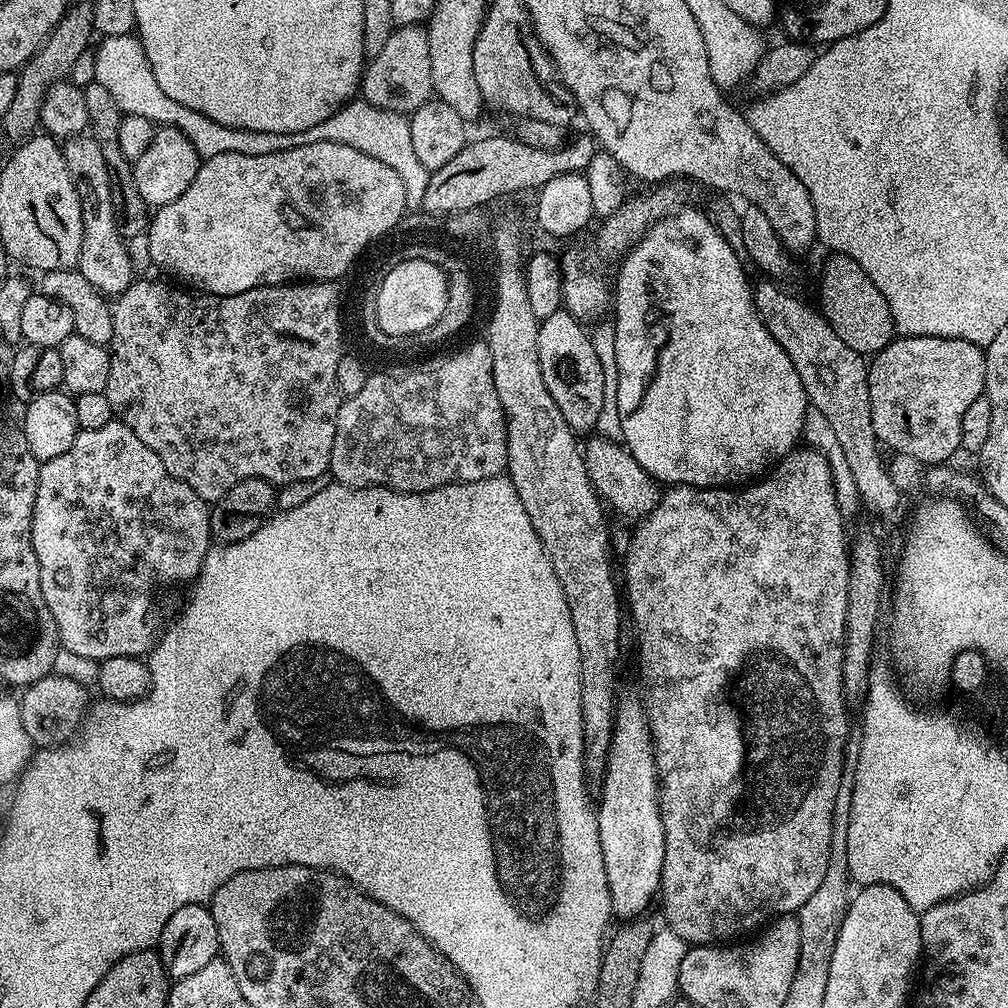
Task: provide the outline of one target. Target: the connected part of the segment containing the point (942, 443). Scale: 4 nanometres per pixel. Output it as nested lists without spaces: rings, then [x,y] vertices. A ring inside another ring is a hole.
[[[900,336],[891,340],[886,347],[875,356],[871,357],[868,364],[868,385],[870,386],[870,418],[874,422],[874,434],[877,441],[885,449],[893,448],[912,460],[917,460],[923,466],[944,466],[955,452],[961,451],[960,439],[962,438],[962,417],[967,408],[974,403],[974,398],[984,395],[984,383],[986,382],[986,358],[985,349],[974,342],[966,342],[962,338],[946,338],[945,336]]]

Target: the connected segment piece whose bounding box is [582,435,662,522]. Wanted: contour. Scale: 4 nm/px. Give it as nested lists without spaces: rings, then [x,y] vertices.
[[[593,435],[582,451],[586,470],[592,485],[596,487],[596,494],[609,509],[612,508],[620,516],[625,516],[631,522],[639,522],[647,516],[648,512],[660,501],[662,495],[661,485],[632,457],[623,443],[607,440],[604,436]]]

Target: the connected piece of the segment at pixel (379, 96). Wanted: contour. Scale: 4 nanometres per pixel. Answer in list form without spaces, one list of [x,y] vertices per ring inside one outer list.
[[[414,24],[394,28],[386,46],[367,61],[362,77],[362,96],[382,110],[405,114],[417,112],[427,100],[433,99],[427,27]]]

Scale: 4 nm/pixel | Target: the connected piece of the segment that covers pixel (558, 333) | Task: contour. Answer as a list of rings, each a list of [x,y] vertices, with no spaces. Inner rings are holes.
[[[566,311],[550,314],[550,318],[540,321],[538,362],[542,366],[542,380],[546,382],[546,390],[550,390],[550,398],[558,402],[562,418],[566,418],[573,432],[591,433],[591,428],[599,422],[604,412],[604,395],[607,392],[609,395],[610,380],[604,377],[605,364],[598,358],[598,354],[594,354],[589,329]]]

